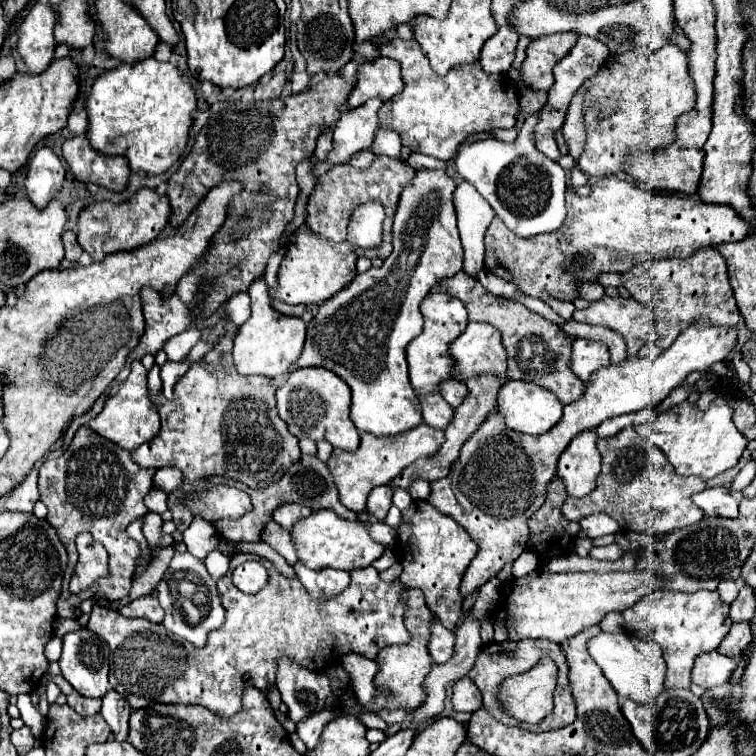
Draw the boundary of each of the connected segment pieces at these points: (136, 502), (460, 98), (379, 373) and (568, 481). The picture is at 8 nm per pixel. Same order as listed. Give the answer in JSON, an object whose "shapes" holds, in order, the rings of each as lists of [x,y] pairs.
{"shapes":[[[[81,426],[71,440],[67,452],[57,460],[45,460],[39,468],[39,500],[47,506],[47,522],[57,530],[59,540],[63,542],[68,554],[65,572],[74,573],[77,564],[77,548],[75,536],[79,532],[89,532],[95,542],[103,544],[109,552],[109,576],[105,582],[96,583],[79,594],[69,592],[71,578],[63,575],[62,591],[57,600],[57,616],[59,618],[79,618],[79,604],[83,600],[92,599],[97,593],[107,596],[107,600],[115,602],[129,594],[133,576],[135,576],[135,560],[139,558],[139,542],[127,536],[127,526],[143,518],[149,510],[143,504],[145,494],[153,488],[153,468],[135,466],[131,452],[115,446],[113,442],[101,438],[89,428]]],[[[387,40],[379,46],[379,54],[401,64],[401,78],[405,82],[403,92],[381,106],[379,126],[395,130],[401,136],[401,144],[411,148],[411,152],[447,162],[469,134],[515,126],[519,112],[517,88],[505,74],[485,74],[481,64],[473,62],[441,78],[431,72],[429,60],[415,40]]],[[[415,170],[415,178],[403,188],[399,196],[399,206],[393,224],[393,254],[383,262],[381,268],[369,268],[357,274],[353,282],[331,300],[319,306],[315,318],[307,324],[307,340],[303,344],[301,358],[293,368],[323,366],[345,380],[353,394],[351,420],[361,432],[371,432],[373,436],[395,436],[413,430],[423,422],[419,414],[419,400],[411,388],[405,346],[421,334],[423,316],[419,304],[443,278],[451,278],[461,270],[463,246],[457,232],[457,214],[453,204],[453,192],[457,182],[447,170]]],[[[597,430],[577,434],[559,458],[557,476],[565,482],[569,496],[581,498],[595,488],[595,478],[601,472],[601,456],[597,450]]]]}

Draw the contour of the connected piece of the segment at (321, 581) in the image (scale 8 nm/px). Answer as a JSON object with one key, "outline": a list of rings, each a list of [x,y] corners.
{"outline":[[[297,562],[295,572],[299,576],[299,582],[305,586],[307,594],[315,600],[329,600],[329,598],[337,596],[341,590],[345,590],[351,582],[349,572],[335,570],[335,568],[311,570]]]}

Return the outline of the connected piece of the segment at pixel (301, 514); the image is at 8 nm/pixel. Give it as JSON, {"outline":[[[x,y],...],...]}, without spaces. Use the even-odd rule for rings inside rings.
{"outline":[[[289,502],[289,504],[279,506],[279,508],[273,512],[273,520],[275,520],[279,526],[283,526],[285,530],[291,530],[293,524],[295,524],[299,518],[305,518],[305,516],[309,516],[309,514],[311,514],[311,510],[309,510],[307,506]]]}

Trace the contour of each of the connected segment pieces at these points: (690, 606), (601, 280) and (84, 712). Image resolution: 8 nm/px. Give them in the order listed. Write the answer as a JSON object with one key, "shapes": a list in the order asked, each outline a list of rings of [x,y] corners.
{"shapes":[[[[659,588],[627,608],[623,612],[623,618],[627,632],[637,638],[653,638],[655,642],[659,642],[667,662],[665,688],[689,688],[695,658],[701,652],[717,650],[733,624],[729,618],[729,606],[721,602],[717,592],[711,590],[685,594]]],[[[603,273],[598,275],[597,281],[603,287],[613,286],[620,287],[622,286],[621,274],[618,273]]],[[[45,674],[43,684],[47,684],[47,682],[54,682],[60,688],[65,698],[67,698],[67,704],[69,704],[77,714],[81,714],[83,717],[89,717],[100,711],[102,704],[100,698],[86,698],[81,696],[62,675],[51,676],[50,674]]]]}

